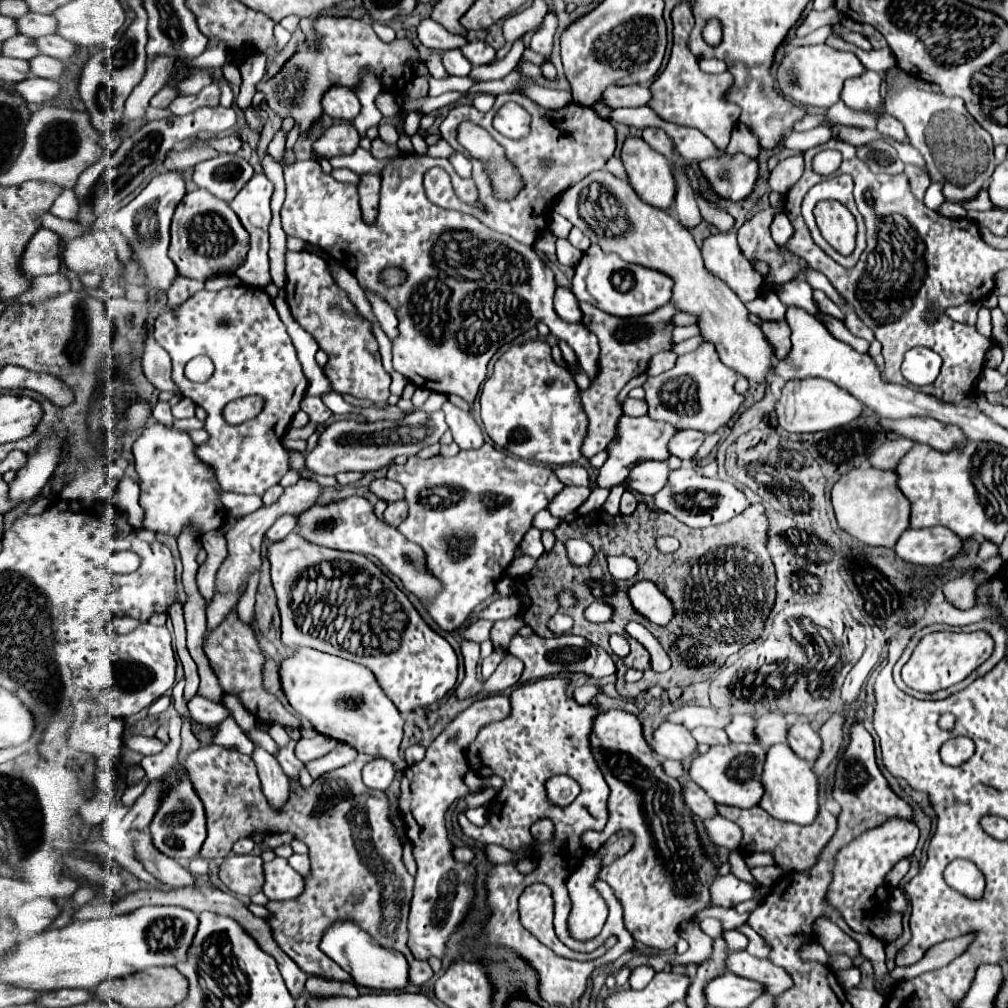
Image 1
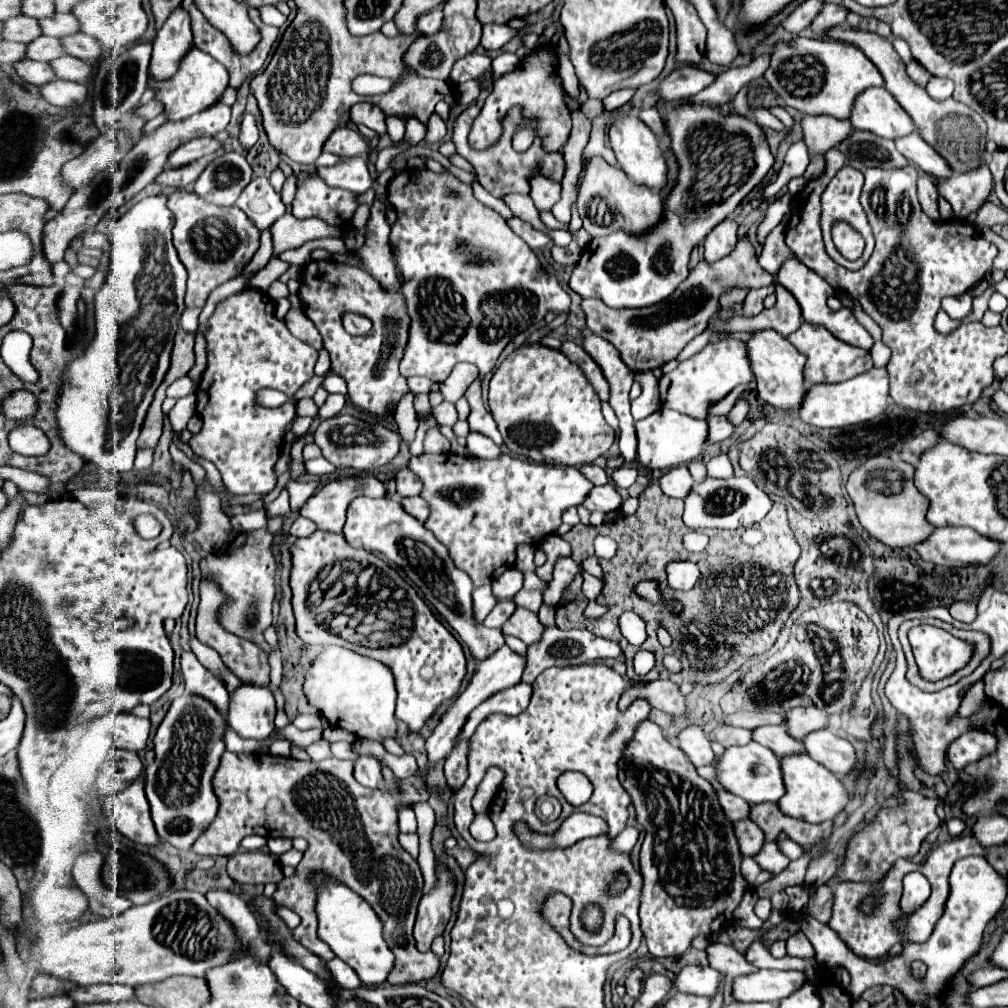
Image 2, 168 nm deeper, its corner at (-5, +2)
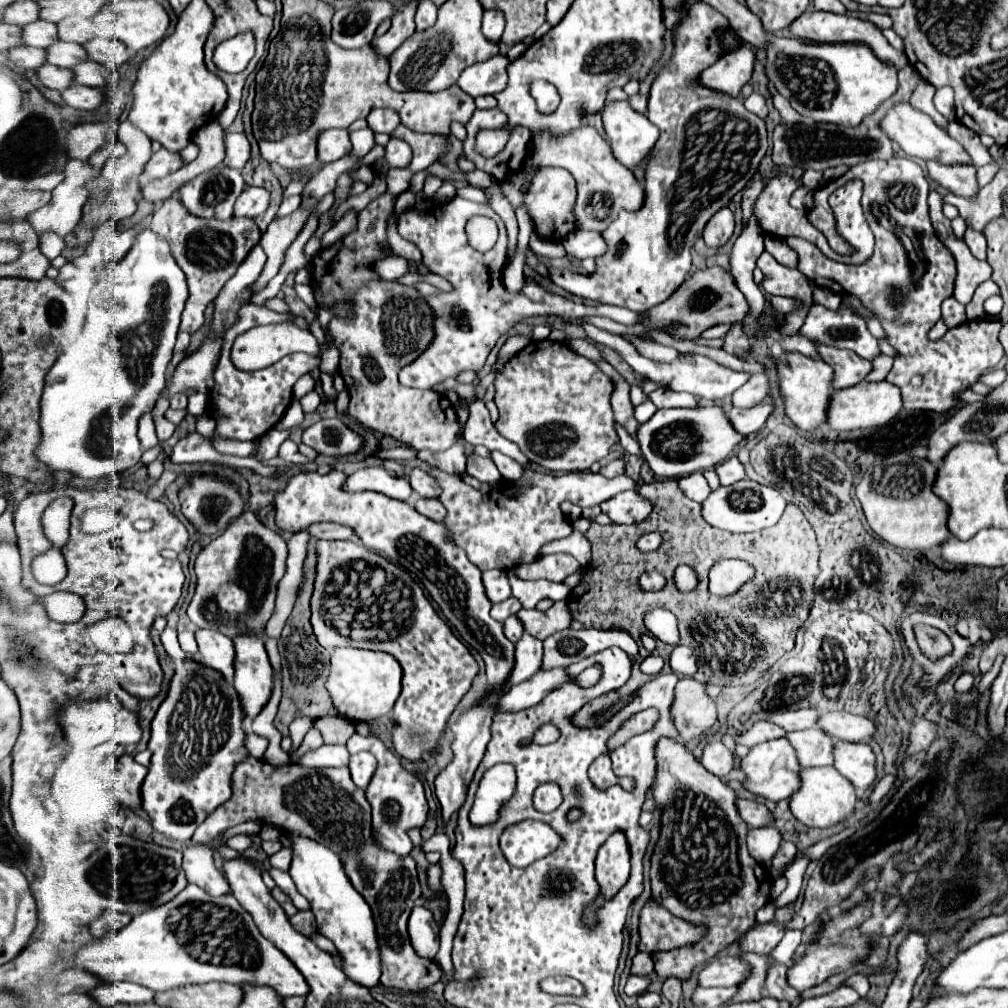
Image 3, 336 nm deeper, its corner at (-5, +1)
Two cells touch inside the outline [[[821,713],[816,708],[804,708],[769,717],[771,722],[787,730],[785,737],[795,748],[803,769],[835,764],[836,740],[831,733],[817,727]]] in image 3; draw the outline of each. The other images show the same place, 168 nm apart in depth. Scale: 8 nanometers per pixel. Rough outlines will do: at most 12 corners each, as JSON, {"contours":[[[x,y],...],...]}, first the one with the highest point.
{"contours":[[[816,708],[778,712],[769,719],[790,732],[817,727]],[[819,727],[785,734],[805,768],[835,764],[831,733]]]}

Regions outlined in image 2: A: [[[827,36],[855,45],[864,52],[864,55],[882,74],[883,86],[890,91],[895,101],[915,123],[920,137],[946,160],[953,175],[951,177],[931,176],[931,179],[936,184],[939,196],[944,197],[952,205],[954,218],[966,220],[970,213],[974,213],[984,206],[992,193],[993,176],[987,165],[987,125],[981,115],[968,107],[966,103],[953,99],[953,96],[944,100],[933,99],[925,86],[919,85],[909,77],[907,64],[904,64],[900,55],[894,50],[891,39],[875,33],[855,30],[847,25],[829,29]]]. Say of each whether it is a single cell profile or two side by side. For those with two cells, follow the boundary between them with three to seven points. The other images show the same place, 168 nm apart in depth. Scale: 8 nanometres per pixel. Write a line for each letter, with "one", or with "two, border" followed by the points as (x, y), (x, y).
A: two, border (986, 164), (984, 163), (974, 169), (953, 174)

